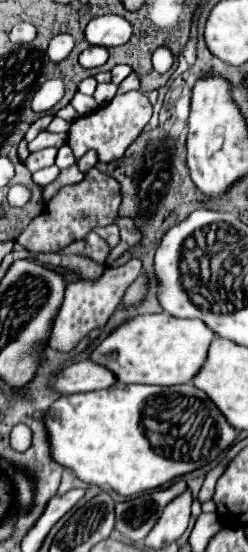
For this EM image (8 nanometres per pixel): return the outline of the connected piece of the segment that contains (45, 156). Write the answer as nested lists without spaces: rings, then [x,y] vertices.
[[[44,148],[44,150],[38,150],[38,152],[32,152],[26,160],[24,160],[24,166],[30,170],[30,172],[36,172],[36,170],[42,170],[46,166],[52,166],[54,160],[56,160],[56,148]]]

